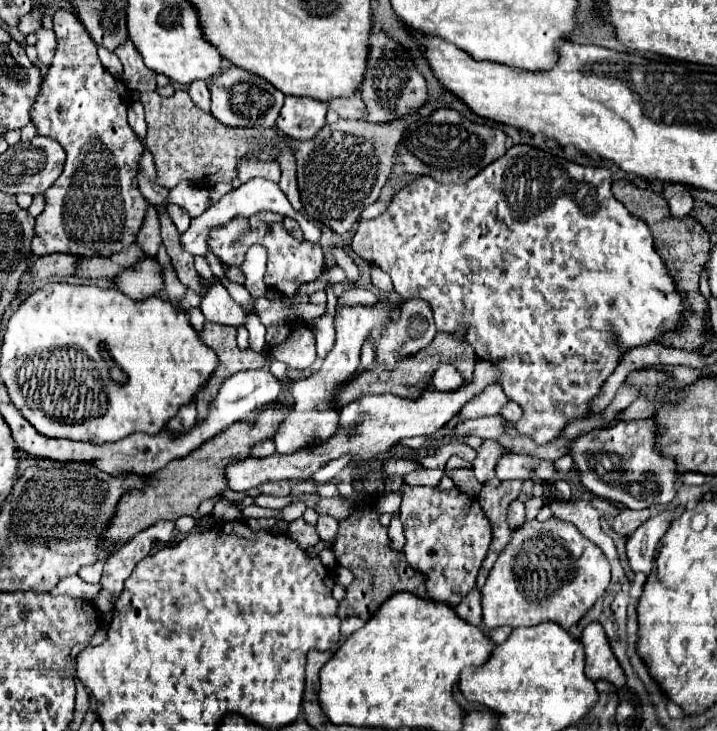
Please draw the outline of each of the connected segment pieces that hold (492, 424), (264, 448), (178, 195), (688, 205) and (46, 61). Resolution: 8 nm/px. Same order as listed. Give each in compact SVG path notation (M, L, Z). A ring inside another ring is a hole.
M491 415L491 417L481 417L481 419L459 423L455 427L455 433L459 433L461 437L477 435L481 439L497 439L503 435L503 429L505 429L505 419L501 415Z
M267 439L267 441L263 441L263 443L257 443L257 445L253 445L253 449L251 449L251 455L253 455L253 457L267 457L267 455L271 455L271 453L275 453L273 439Z
M179 183L173 189L169 189L169 203L183 207L191 217L203 215L209 205L209 191L197 183Z
M687 189L677 191L667 203L669 203L669 209L671 209L671 213L673 213L675 217L685 217L685 215L689 215L691 209L693 209L693 197L691 197L691 193L689 193Z
M41 27L37 31L37 53L39 53L39 61L43 65L51 65L51 57L55 55L55 33Z

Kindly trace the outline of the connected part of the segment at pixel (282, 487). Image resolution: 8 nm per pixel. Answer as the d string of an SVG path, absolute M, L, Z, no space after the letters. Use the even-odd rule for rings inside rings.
M267 481L261 487L261 493L273 495L273 497L285 497L291 493L291 483L289 481Z

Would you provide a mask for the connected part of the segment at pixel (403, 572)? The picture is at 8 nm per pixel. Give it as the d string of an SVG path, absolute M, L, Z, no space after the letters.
M365 501L357 505L351 517L339 521L333 553L335 553L337 563L341 567L347 567L353 573L353 581L347 589L347 595L339 603L341 619L357 615L363 621L367 621L371 615L375 615L375 611L381 607L383 601L387 601L391 595L399 591L425 597L425 577L413 571L401 553L395 553L389 549L387 529L379 525L379 515L374 511L373 506Z

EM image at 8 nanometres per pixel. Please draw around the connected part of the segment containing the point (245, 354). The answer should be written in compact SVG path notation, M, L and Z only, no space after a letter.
M205 321L203 331L199 333L201 341L211 347L217 357L219 357L219 367L211 375L207 387L197 395L195 405L197 405L197 421L203 421L207 415L207 405L211 405L215 393L219 393L219 385L237 371L249 371L249 369L259 369L265 363L265 357L255 351L241 351L235 343L237 327L233 325L221 325L221 323L211 323Z

